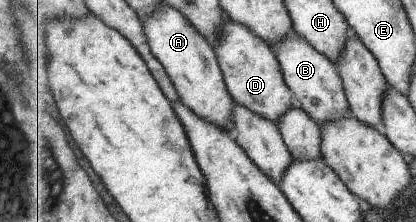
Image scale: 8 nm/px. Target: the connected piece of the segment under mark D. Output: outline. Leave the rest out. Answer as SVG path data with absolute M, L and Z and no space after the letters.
M227 19L219 34L215 50L223 76L233 99L255 114L279 124L279 120L296 104L294 95L287 87L275 50L263 38L259 38L249 26Z

